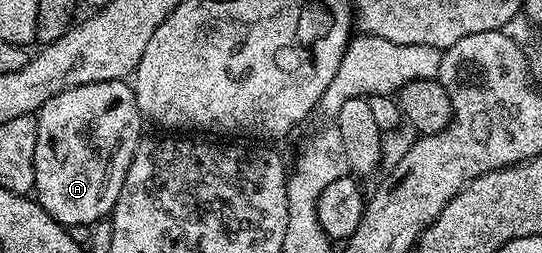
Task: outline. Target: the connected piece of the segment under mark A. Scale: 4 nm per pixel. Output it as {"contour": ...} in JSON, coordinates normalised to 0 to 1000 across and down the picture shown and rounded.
{"contour":[[[232,316],[157,328],[109,368],[72,427],[68,451],[68,597],[65,601],[63,775],[72,814],[118,897],[168,889],[199,854],[223,771],[231,692],[253,597],[266,466],[253,423],[249,356]]]}

